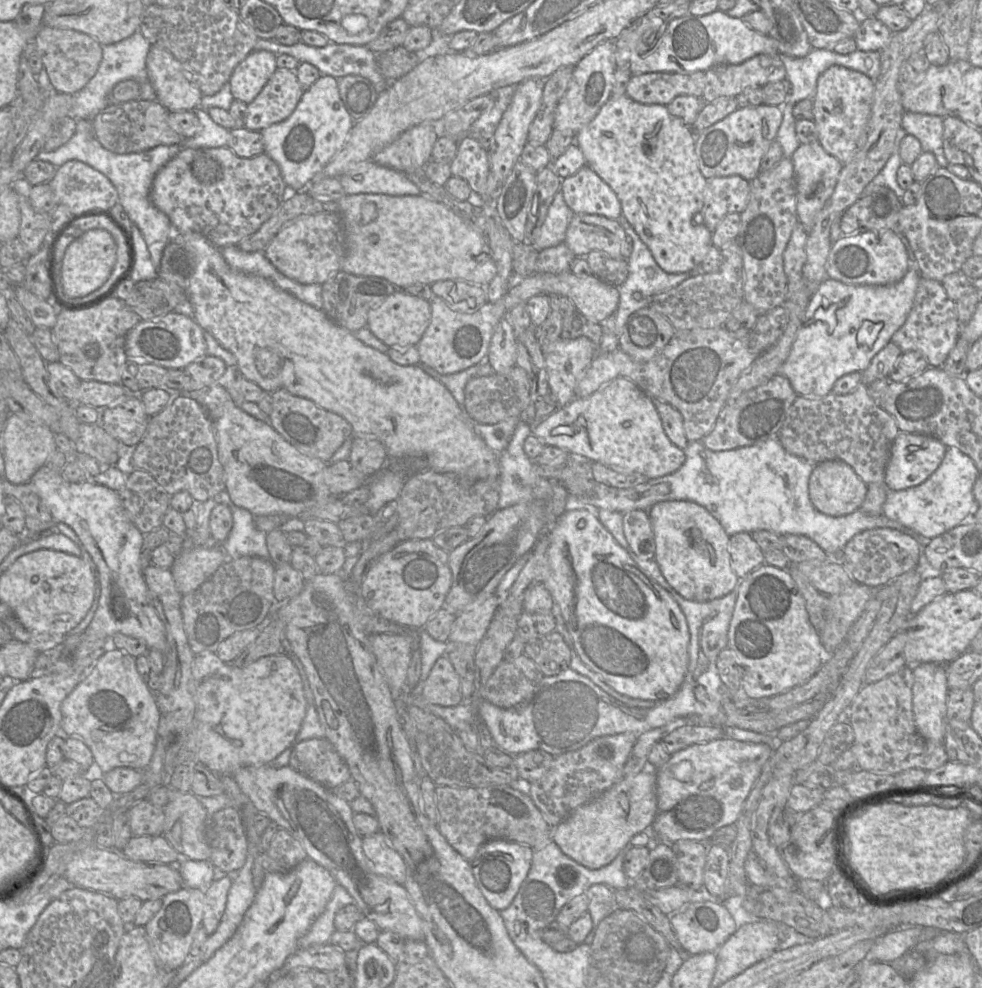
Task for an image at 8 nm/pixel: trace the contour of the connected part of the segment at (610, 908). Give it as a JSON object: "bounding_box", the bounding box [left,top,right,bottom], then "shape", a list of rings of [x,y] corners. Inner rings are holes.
{"bounding_box":[583,884,618,945],"shape":[[[594,884],[585,893],[589,900],[587,912],[592,919],[592,930],[583,943],[591,945],[599,923],[618,907],[614,890],[604,884]]]}

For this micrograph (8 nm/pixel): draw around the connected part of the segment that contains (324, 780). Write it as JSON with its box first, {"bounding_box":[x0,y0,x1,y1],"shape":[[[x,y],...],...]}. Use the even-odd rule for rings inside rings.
{"bounding_box":[288,738,351,789],"shape":[[[325,738],[307,739],[297,744],[288,766],[327,789],[351,779],[348,766]]]}

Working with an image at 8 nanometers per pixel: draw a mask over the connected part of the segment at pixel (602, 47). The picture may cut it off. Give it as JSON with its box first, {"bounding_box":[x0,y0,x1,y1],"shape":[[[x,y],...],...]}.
{"bounding_box":[554,42,617,133],"shape":[[[603,42],[577,63],[568,89],[556,108],[554,129],[578,133],[593,120],[600,108],[610,99],[617,69],[615,52],[615,42]]]}

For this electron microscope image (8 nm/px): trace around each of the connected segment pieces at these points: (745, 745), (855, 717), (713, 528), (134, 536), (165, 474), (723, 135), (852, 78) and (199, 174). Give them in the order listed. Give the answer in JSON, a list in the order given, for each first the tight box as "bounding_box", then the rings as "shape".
[{"bounding_box":[650,738,773,841],"shape":[[[721,738],[690,745],[655,769],[657,813],[650,832],[660,841],[707,841],[719,828],[733,824],[763,765],[773,753],[764,743]]]},{"bounding_box":[847,666,948,774],"shape":[[[905,666],[879,681],[865,684],[847,709],[854,732],[852,743],[856,768],[883,774],[897,774],[907,769],[935,770],[948,760],[943,743],[932,742],[917,731],[912,708],[913,673]]]},{"bounding_box":[648,500,740,602],"shape":[[[689,500],[663,501],[648,510],[655,540],[655,561],[669,585],[682,597],[705,602],[720,598],[737,589],[740,582],[731,567],[730,536],[720,522],[703,506]]]},{"bounding_box":[29,466,166,653],"shape":[[[45,466],[38,469],[29,483],[54,521],[68,525],[76,533],[96,565],[101,593],[95,615],[83,634],[111,638],[121,633],[143,640],[149,649],[165,653],[166,629],[151,602],[141,569],[144,534],[129,519],[118,492],[91,481],[69,482],[60,472]]]},{"bounding_box":[127,396,226,503],"shape":[[[186,396],[173,397],[161,412],[149,417],[147,432],[141,442],[128,452],[127,461],[130,469],[141,469],[150,473],[169,496],[185,490],[196,503],[201,503],[226,490],[225,473],[218,458],[212,420],[199,402]]]},{"bounding_box":[695,104,782,181],"shape":[[[761,104],[756,107],[738,108],[721,121],[700,133],[695,133],[695,153],[702,175],[706,179],[731,175],[739,175],[747,181],[754,179],[761,171],[763,156],[776,140],[782,119],[780,106]]]},{"bounding_box":[813,66,874,165],"shape":[[[831,66],[818,78],[817,90],[813,97],[813,120],[818,130],[818,142],[843,165],[846,165],[866,142],[874,90],[873,79],[843,66]]]},{"bounding_box":[150,147,289,248],"shape":[[[229,147],[183,148],[155,176],[150,199],[171,221],[179,235],[199,234],[222,248],[237,245],[258,230],[277,210],[289,189],[278,164],[265,153],[240,157]]]}]

